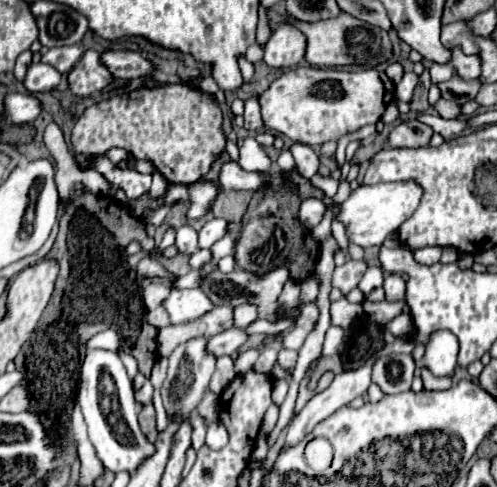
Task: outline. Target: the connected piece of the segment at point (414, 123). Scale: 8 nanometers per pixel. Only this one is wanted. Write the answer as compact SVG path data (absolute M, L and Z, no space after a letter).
M410 119L410 121L402 121L398 123L390 137L388 143L390 147L426 147L430 143L432 137L432 127L428 127L426 123L420 123L418 119Z

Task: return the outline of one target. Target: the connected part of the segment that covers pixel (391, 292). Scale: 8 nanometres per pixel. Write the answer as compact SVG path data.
M390 273L384 279L384 291L386 291L386 299L388 301L396 301L396 299L404 299L404 291L406 291L406 281L402 275Z

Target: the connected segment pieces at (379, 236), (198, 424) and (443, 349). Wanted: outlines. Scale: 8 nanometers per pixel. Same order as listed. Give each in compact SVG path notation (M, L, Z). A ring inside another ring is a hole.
M414 181L360 185L342 203L342 213L338 215L338 219L346 225L346 235L356 245L360 245L360 247L382 245L388 233L396 231L410 215L414 215L420 201L422 201L422 187L418 187L418 183L414 183Z
M196 413L192 415L192 447L198 451L202 445L204 445L204 435L206 435L206 425L202 421L202 417L198 417Z
M436 331L426 343L426 355L418 367L428 367L434 375L452 375L456 369L458 339L450 331Z

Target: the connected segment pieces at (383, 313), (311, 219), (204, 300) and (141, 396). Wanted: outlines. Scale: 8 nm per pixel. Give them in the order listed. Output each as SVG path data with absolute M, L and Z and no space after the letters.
M366 301L364 303L364 311L370 315L370 319L374 323L380 323L380 325L386 325L390 319L394 319L404 307L404 301L398 301L398 303L372 303L372 301Z
M310 197L310 199L302 201L302 205L300 205L300 221L308 229L314 229L324 219L324 213L326 213L326 205L322 199Z
M174 289L164 301L170 323L186 323L202 317L214 305L200 289Z
M146 381L146 383L144 383L144 385L134 393L136 403L138 403L138 405L142 405L142 407L146 407L148 403L152 403L152 393L154 393L154 389L152 389L150 381Z

